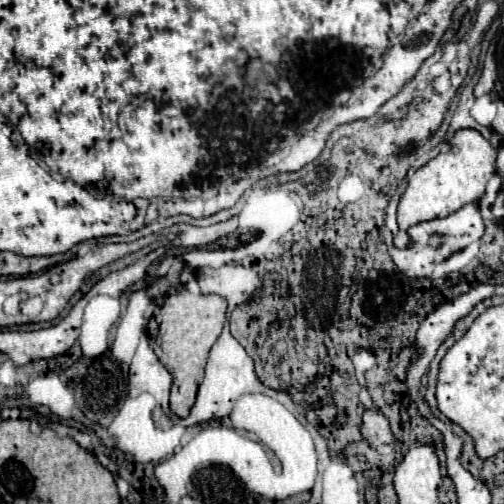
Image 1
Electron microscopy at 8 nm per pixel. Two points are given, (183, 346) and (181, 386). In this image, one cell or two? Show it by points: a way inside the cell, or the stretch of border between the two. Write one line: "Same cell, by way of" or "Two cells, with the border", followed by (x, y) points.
Same cell, by way of (186, 367)

